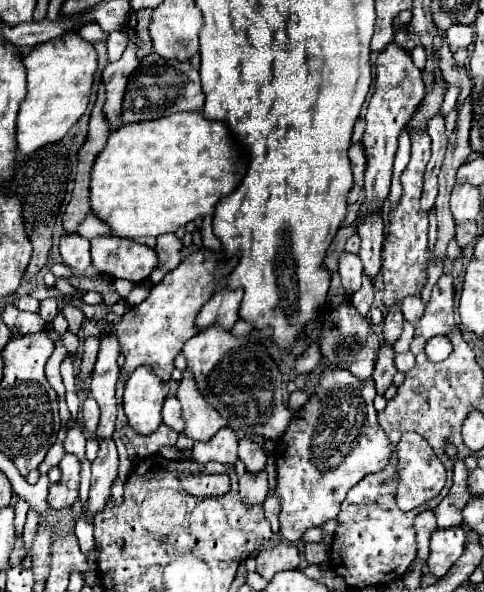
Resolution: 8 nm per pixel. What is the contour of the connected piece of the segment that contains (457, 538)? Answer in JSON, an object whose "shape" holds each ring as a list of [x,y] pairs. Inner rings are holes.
{"shape":[[[463,526],[437,528],[431,534],[431,554],[429,554],[429,570],[435,576],[443,576],[453,562],[463,554],[467,546],[467,530]]]}

